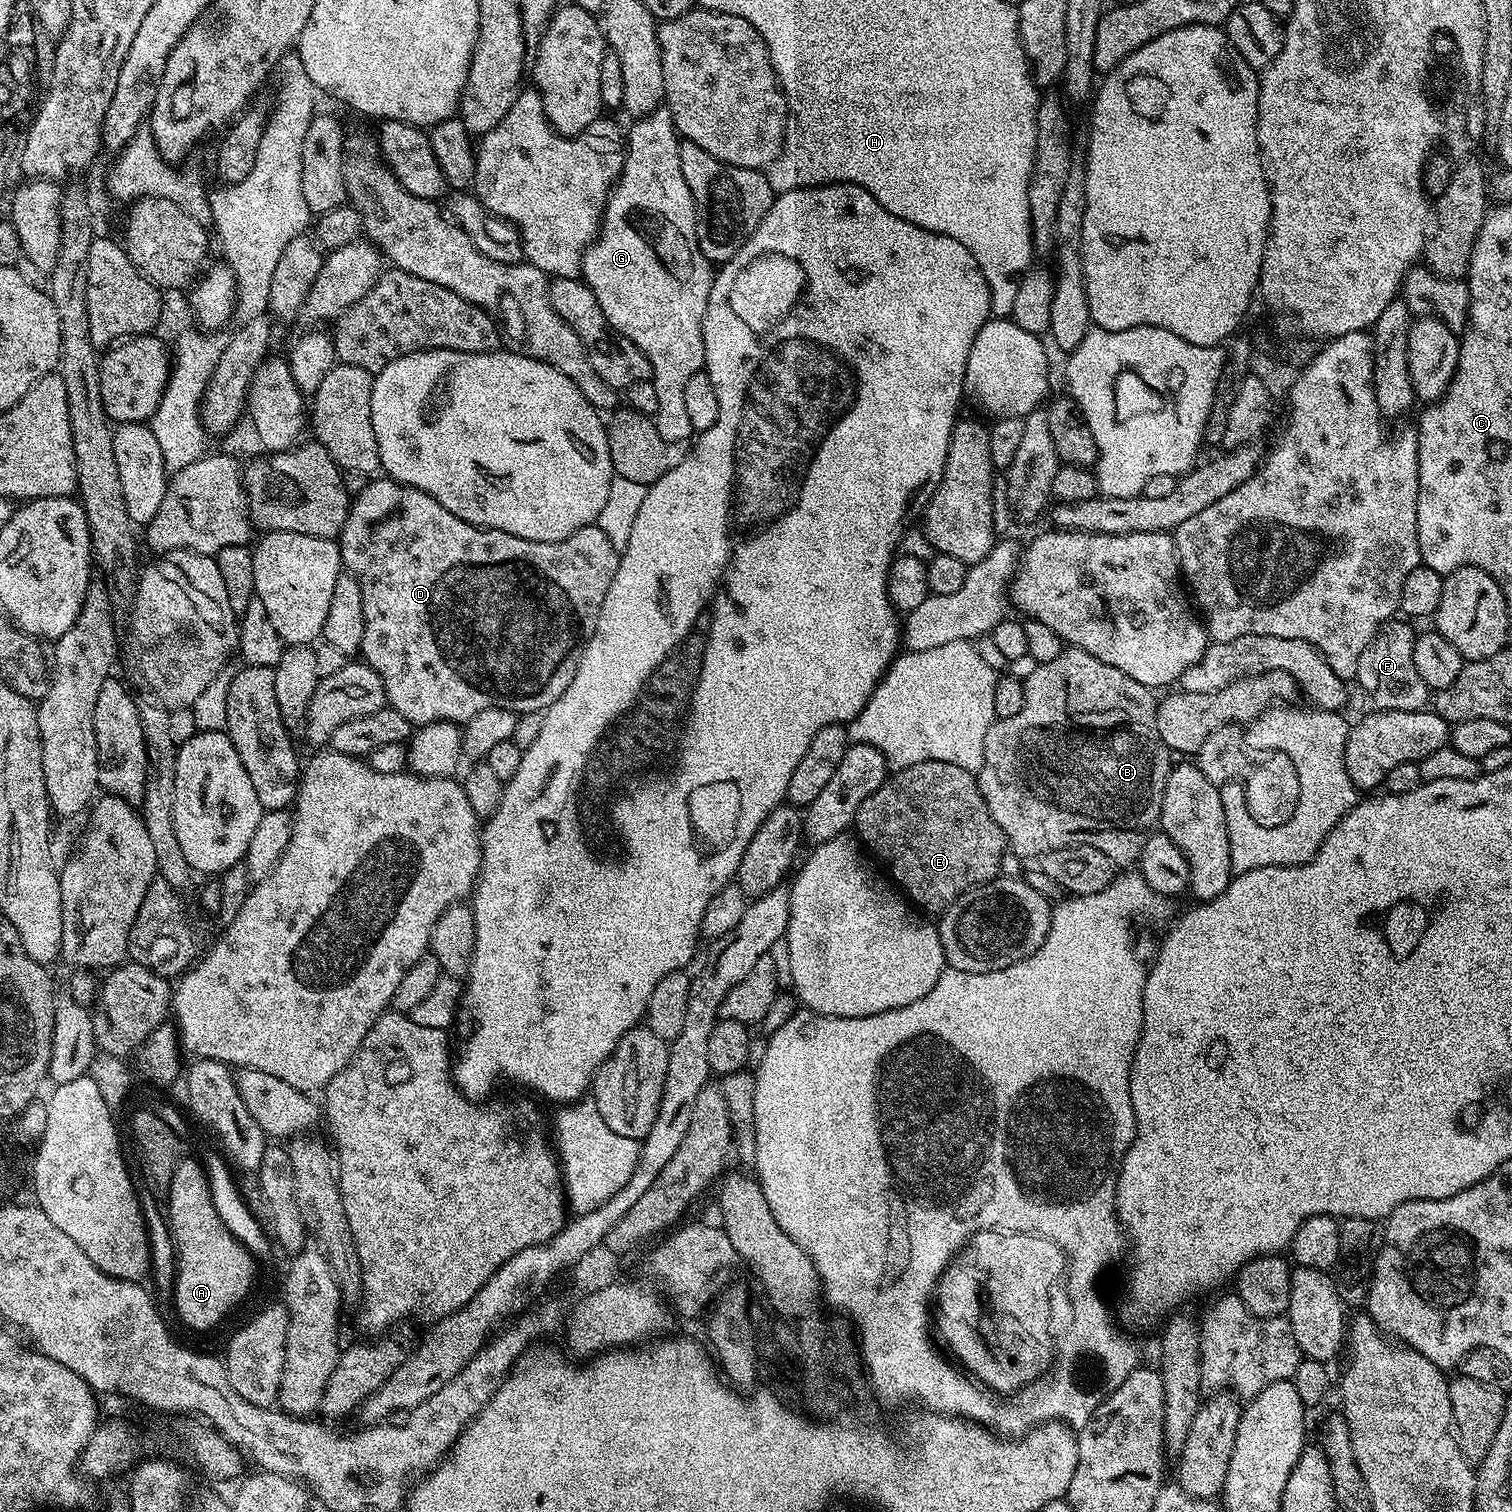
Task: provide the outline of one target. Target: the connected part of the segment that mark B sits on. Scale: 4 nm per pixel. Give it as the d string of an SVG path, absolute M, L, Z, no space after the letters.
M1065 647L1054 662L1036 664L1032 671L1023 677L1024 689L1026 690L1026 702L1014 718L996 720L990 726L984 743L984 761L982 770L978 774L980 781L980 793L990 810L990 818L998 822L1002 830L1007 847L1021 858L1039 858L1050 850L1062 850L1075 844L1094 846L1094 850L1102 850L1106 858L1110 858L1117 866L1132 866L1137 863L1142 854L1142 846L1152 837L1152 833L1160 827L1160 815L1162 814L1162 794L1166 790L1166 778L1172 772L1174 756L1162 742L1162 734L1158 734L1158 718L1156 717L1156 706L1158 703L1153 689L1146 687L1142 682L1134 682L1130 674L1122 674L1114 666L1106 666L1094 654L1086 654L1086 650Z

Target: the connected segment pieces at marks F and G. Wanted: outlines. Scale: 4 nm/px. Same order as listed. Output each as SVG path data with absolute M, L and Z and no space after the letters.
M1393 618L1376 631L1374 638L1362 650L1362 658L1358 658L1358 670L1355 683L1364 687L1364 692L1373 700L1377 709L1406 710L1418 712L1429 703L1430 690L1426 682L1422 682L1422 674L1418 674L1418 666L1414 666L1414 642L1417 629L1412 629L1404 618Z
M667 106L655 108L648 116L639 117L636 124L629 132L626 132L626 147L624 150L624 169L620 171L620 177L616 179L612 186L612 191L608 193L608 201L604 203L604 219L600 222L600 231L596 233L592 245L584 252L584 267L582 269L582 279L588 288L598 298L598 306L602 306L602 314L610 322L610 326L615 332L620 332L627 340L634 342L642 354L652 364L652 385L658 393L658 410L655 414L656 429L660 439L665 445L680 444L683 440L691 441L694 433L690 426L690 418L685 405L685 391L688 381L693 374L704 371L704 339L702 338L702 322L706 314L706 302L710 298L712 289L712 277L714 275L714 265L707 260L700 249L700 240L696 236L696 207L694 198L690 194L690 186L686 186L686 178L682 178L682 158L680 157L681 135L676 131L672 115Z

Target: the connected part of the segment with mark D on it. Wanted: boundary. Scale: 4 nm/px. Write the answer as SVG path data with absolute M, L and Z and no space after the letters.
M379 479L370 481L357 496L355 493L338 543L341 562L347 575L353 576L362 590L364 625L359 655L363 663L372 667L378 678L382 678L384 694L391 708L398 710L398 714L402 714L402 718L406 718L414 726L434 722L463 726L470 718L474 718L474 714L482 714L482 710L505 708L517 714L543 712L545 708L558 702L558 698L566 694L566 686L574 682L574 674L578 670L584 647L588 645L598 626L598 614L602 610L602 602L606 602L606 590L610 590L610 582L614 582L614 574L620 565L620 553L610 542L610 538L606 538L606 534L602 534L598 526L583 528L570 534L570 538L562 538L558 542L530 542L502 530L475 528L470 522L450 514L450 510L446 510L442 502L430 498L430 494L400 484L397 480Z

